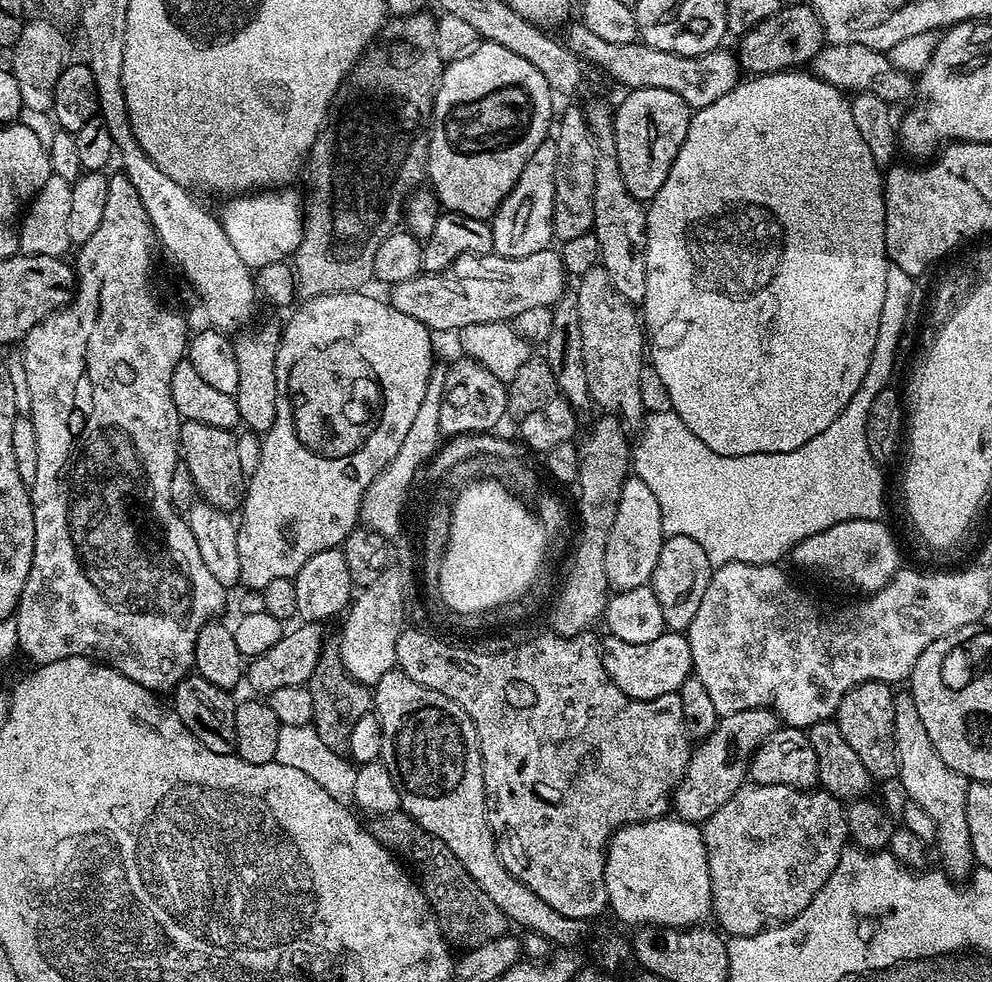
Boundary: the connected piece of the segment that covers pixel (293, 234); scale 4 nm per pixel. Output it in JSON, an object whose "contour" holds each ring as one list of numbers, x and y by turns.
{"contour":[[260,190,255,194,240,194,218,212,234,250,242,254,242,262,250,269,270,266,270,262,287,261,304,237,302,196,292,190]]}

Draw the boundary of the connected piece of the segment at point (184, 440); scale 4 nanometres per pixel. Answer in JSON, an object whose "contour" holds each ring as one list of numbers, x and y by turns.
{"contour":[[185,420,180,425,180,455,182,463,190,470,190,478,194,478,194,486,203,503,227,513,243,505,246,477,238,462,238,446,232,432,218,430,218,426,206,426,203,422]]}

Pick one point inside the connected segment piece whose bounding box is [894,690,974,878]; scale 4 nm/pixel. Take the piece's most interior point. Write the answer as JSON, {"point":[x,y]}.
{"point":[928,782]}

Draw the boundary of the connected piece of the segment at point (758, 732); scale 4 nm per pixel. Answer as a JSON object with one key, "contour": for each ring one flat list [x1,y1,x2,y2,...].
{"contour":[[751,708,721,715,716,722,716,729,704,740,691,749,688,768,676,787,670,801,676,808,675,815,692,824,703,825,710,819,714,810,719,810,724,803,730,802,734,794,748,780,748,763,752,756,781,727,782,721,770,708]]}

